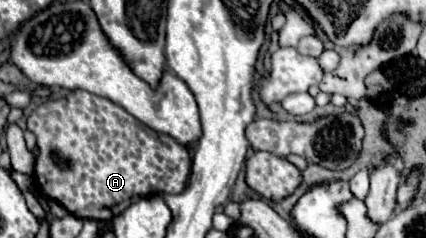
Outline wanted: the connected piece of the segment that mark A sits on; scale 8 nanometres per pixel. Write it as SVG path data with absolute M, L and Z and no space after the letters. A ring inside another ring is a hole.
M74 90L60 100L42 102L28 116L28 130L34 132L37 137L38 154L35 159L34 176L40 186L40 192L50 200L62 202L78 218L92 218L100 222L112 220L130 204L150 194L180 194L190 178L192 160L182 144L178 144L168 134L160 134L148 128L108 98L90 94L86 90ZM52 154L58 154L62 160L68 160L70 166L60 168L52 160Z

